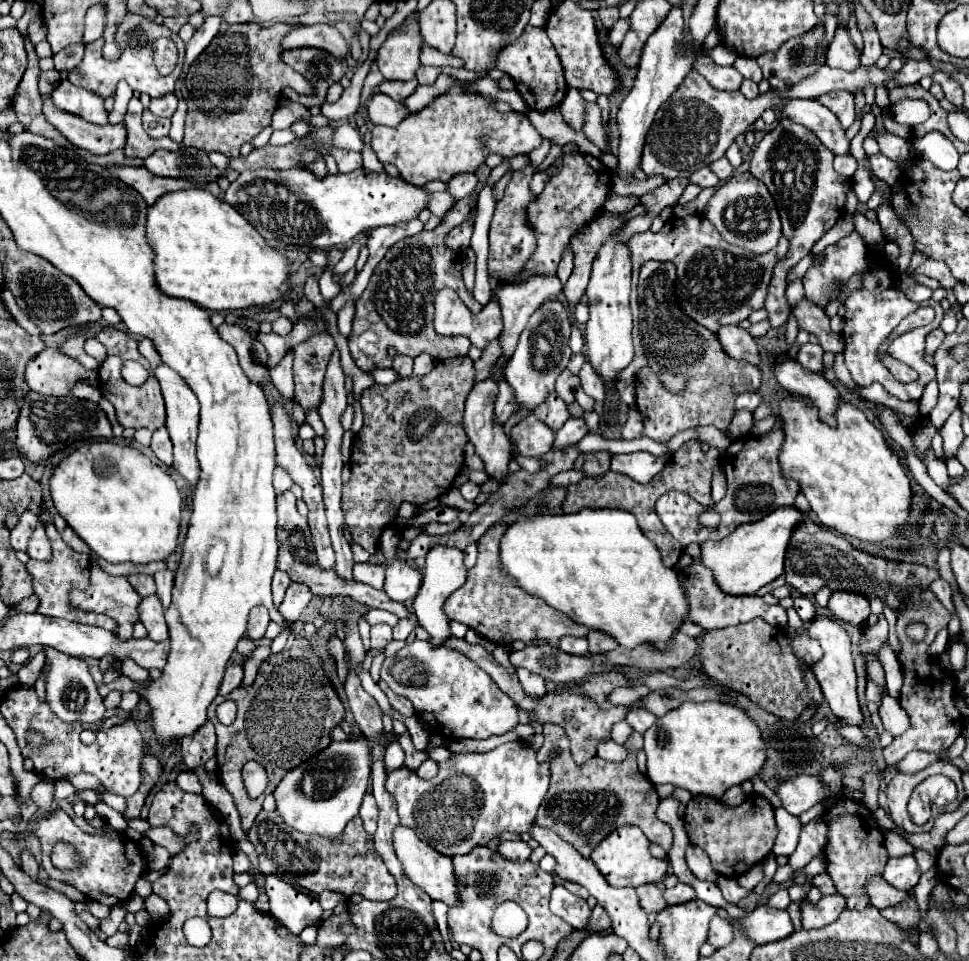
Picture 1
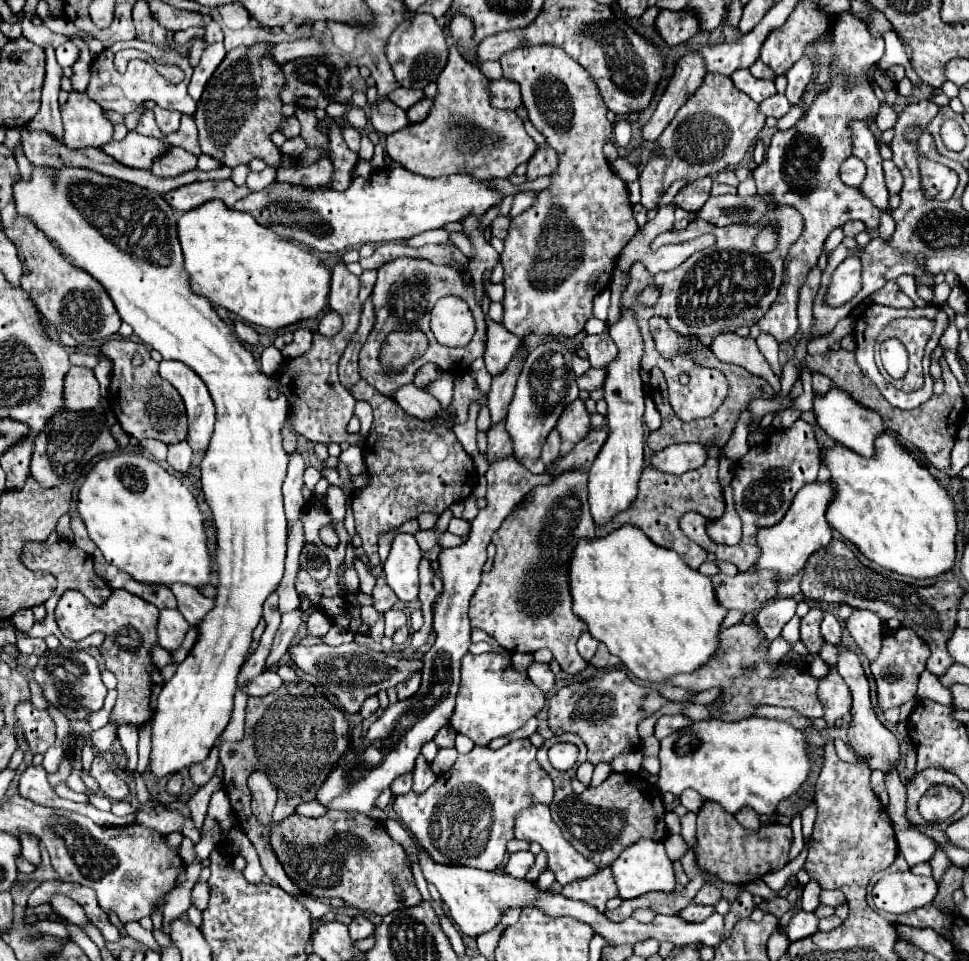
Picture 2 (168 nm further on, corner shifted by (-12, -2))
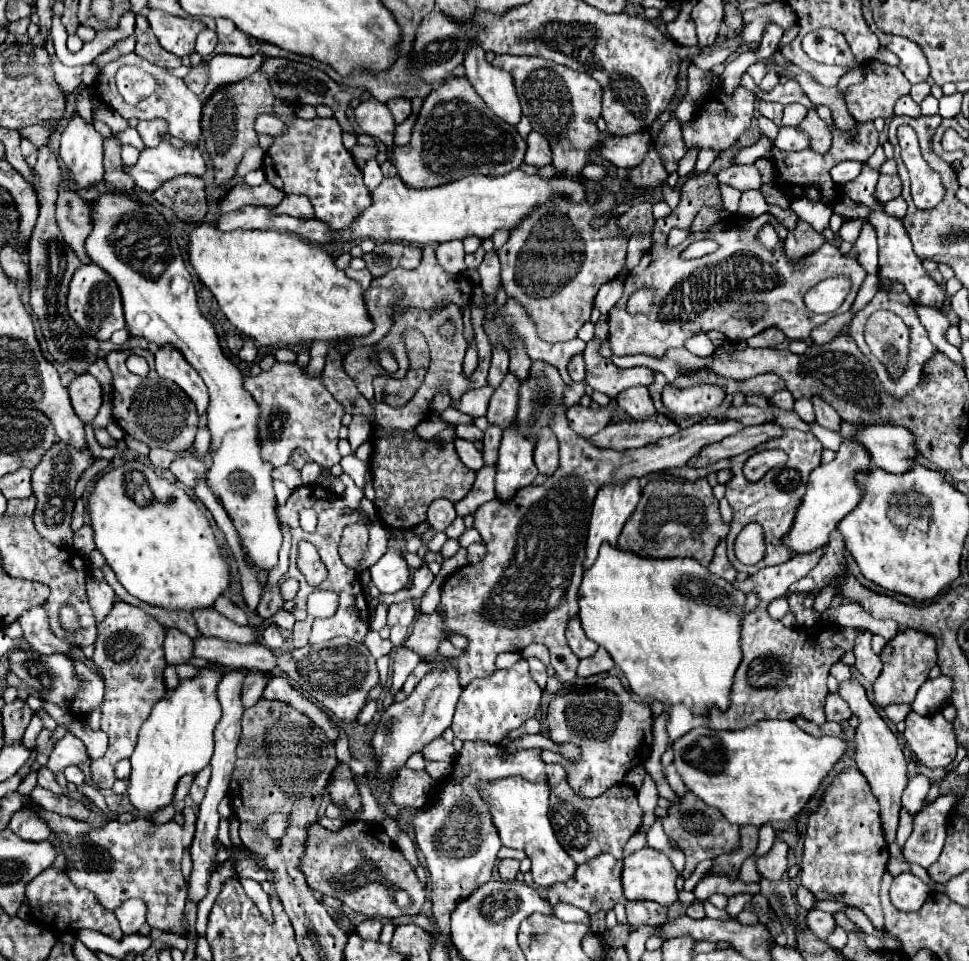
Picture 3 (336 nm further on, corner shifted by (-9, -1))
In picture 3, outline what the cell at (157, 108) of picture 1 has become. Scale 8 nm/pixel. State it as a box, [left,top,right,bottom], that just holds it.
[137,119,167,147]

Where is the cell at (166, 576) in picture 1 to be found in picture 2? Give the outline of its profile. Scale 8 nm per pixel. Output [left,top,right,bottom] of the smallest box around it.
[172,584,214,626]

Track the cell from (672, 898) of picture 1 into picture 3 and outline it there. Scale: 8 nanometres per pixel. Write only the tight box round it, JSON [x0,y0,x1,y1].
[693,875,759,901]

